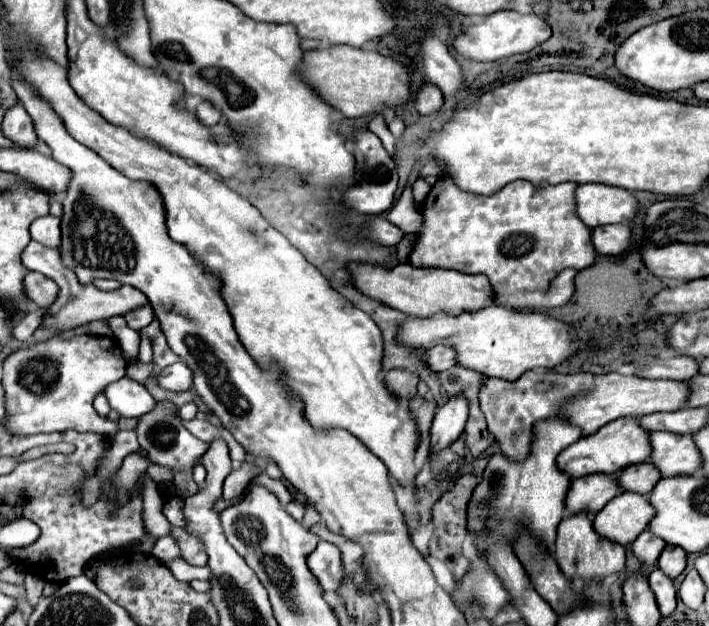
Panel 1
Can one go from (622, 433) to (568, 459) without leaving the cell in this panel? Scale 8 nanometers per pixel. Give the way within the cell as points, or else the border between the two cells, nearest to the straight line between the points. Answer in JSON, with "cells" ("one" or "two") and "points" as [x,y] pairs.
{"cells":"one","points":[[583,448]]}

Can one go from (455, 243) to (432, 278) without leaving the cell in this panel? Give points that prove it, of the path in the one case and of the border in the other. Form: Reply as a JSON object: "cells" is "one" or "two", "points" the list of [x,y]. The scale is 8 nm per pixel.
{"cells":"two","points":[[407,262],[417,268],[440,268],[472,275],[484,274],[488,277],[491,286],[494,288],[495,302]]}

